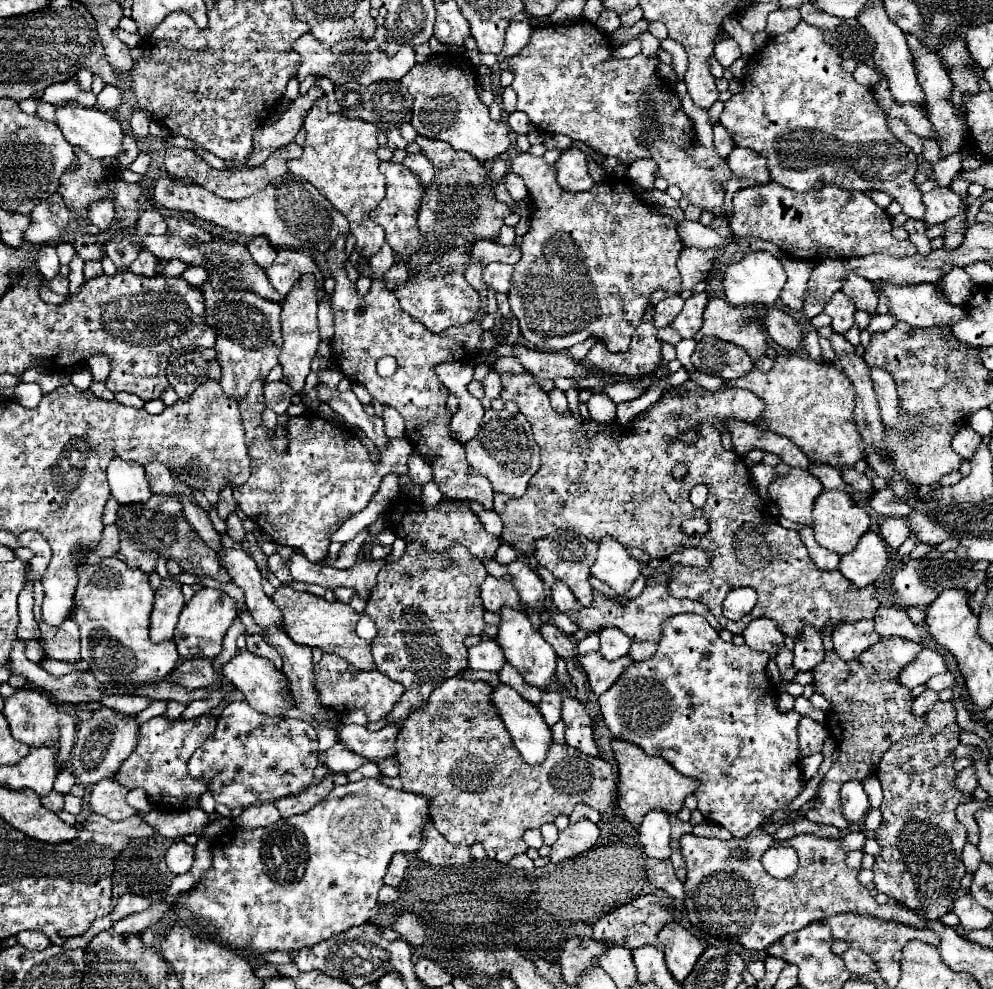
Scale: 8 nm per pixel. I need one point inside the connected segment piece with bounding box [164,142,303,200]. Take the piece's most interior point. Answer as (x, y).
(233, 184)

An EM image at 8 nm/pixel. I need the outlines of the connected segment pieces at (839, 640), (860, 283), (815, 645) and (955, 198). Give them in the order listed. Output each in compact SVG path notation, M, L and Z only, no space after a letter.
M858 620L852 624L850 622L838 624L832 632L832 640L834 650L842 660L854 660L860 656L860 652L876 644L880 636L874 630L872 620Z
M850 272L844 278L842 292L854 300L854 304L856 304L858 310L864 310L864 312L872 314L876 310L876 306L878 306L878 296L874 292L872 282L864 280L862 276L856 276L854 272Z
M812 628L812 632L806 632L802 638L796 640L794 646L794 668L796 670L814 670L824 660L824 642L822 642L822 630Z
M934 188L928 194L922 196L922 202L926 206L926 216L924 222L928 226L942 224L948 218L956 216L960 212L960 196L954 190L948 188Z

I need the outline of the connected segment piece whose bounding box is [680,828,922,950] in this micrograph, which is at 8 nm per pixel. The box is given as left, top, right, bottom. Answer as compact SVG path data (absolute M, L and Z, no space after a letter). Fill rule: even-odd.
M762 828L752 830L746 838L730 840L684 834L680 846L688 868L688 880L684 884L688 920L700 930L734 940L748 950L766 950L788 932L796 932L838 912L870 914L880 920L922 928L922 920L906 906L898 902L880 906L876 902L870 890L858 882L858 870L846 864L848 852L840 846L840 838L824 840L818 836L794 836L786 840L786 846L794 848L800 856L800 872L786 880L772 878L760 864L760 856L774 846L772 836ZM740 848L750 850L750 860L738 862L734 858Z

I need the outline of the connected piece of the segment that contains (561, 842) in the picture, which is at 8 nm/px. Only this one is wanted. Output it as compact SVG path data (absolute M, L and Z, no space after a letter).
M582 818L576 824L570 824L564 832L560 832L558 840L554 842L550 862L560 864L564 860L570 860L572 856L580 856L588 852L590 848L596 846L600 836L602 834L600 834L598 824L590 822L588 818Z

